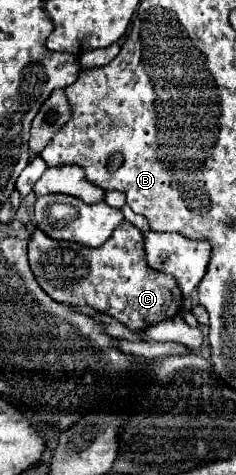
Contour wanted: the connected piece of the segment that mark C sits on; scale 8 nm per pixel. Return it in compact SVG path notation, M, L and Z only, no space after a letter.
M122 222L98 248L58 242L36 228L28 244L28 260L40 288L52 300L96 308L132 330L146 330L164 318L176 316L184 300L172 276L160 274L146 264L144 236L130 222Z

